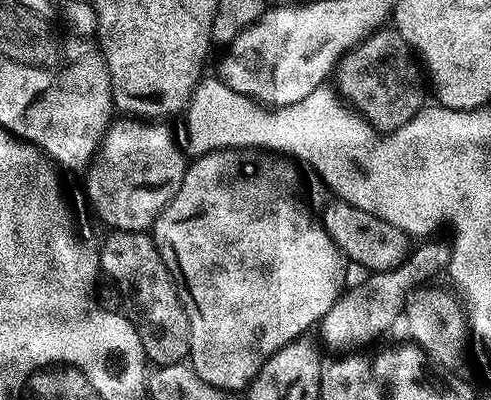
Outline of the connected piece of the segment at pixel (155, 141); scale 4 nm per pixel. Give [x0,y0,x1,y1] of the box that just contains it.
[86,117,189,232]

